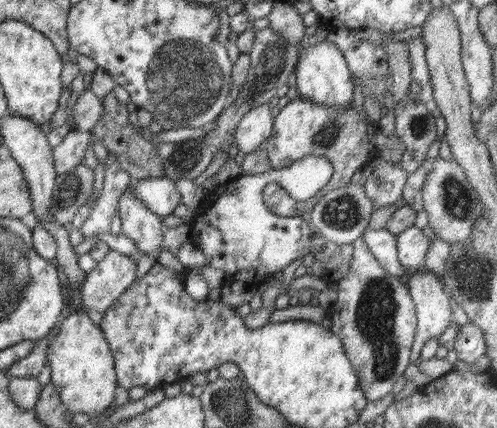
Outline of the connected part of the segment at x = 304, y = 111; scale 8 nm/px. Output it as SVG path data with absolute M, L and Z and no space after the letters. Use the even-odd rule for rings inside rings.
M298 96L290 100L286 106L280 109L280 113L273 118L273 129L266 140L268 146L265 149L269 156L270 166L272 169L281 169L289 167L295 160L305 156L326 157L333 166L333 175L329 183L322 188L321 194L328 195L331 191L348 186L347 184L351 182L352 176L354 176L358 168L363 168L372 160L375 148L368 140L368 128L366 125L367 121L354 109L353 104L352 107L339 109L338 107L319 105Z

